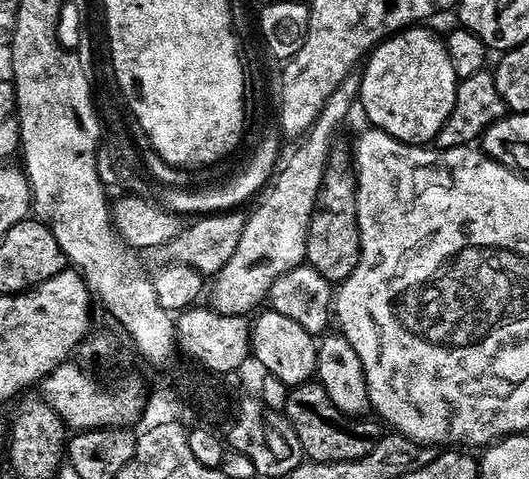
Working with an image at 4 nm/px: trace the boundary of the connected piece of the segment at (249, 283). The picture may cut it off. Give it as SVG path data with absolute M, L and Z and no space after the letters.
M354 73L339 81L335 93L327 97L319 117L298 142L302 143L294 149L285 168L283 163L273 175L263 195L265 200L253 212L248 212L239 246L235 248L235 253L231 253L231 261L223 265L223 269L211 283L211 306L220 315L248 316L252 307L260 308L266 302L271 285L275 285L275 277L281 277L287 269L295 269L306 262L309 222L313 216L313 206L317 203L325 166L329 164L333 138L336 137L341 122L352 113L353 107L355 111L360 93L360 74Z

